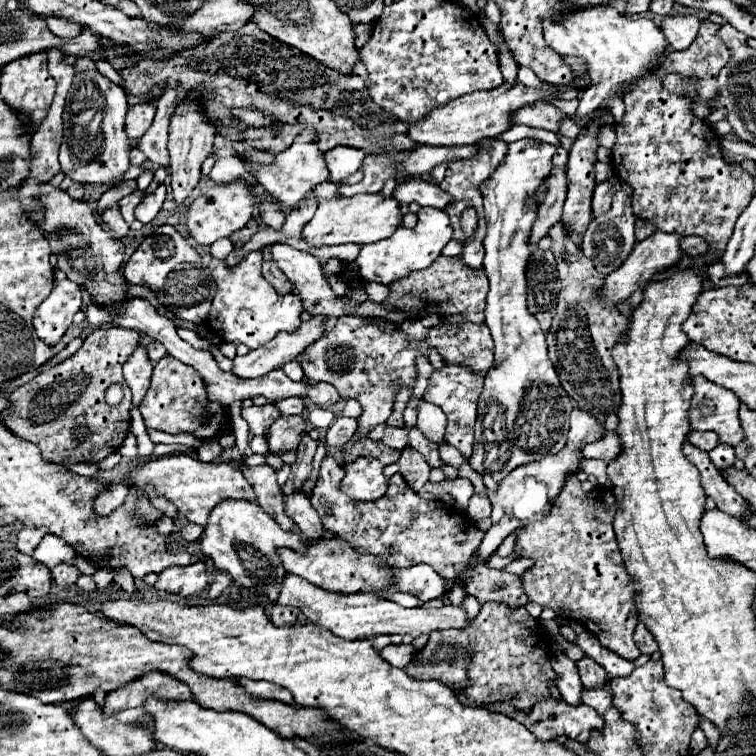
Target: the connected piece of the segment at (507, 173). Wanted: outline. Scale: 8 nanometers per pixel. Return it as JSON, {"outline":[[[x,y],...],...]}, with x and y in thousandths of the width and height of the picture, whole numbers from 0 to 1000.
{"outline":[[[702,183],[679,188],[657,228],[636,243],[644,286],[639,357],[647,368],[642,429],[655,450],[655,479],[642,497],[642,513],[634,524],[628,587],[620,614],[657,638],[689,614],[716,608],[724,598],[739,598],[750,585],[753,548],[758,542],[724,471],[721,442],[694,402],[694,349],[702,339],[697,317],[710,286],[710,270],[700,262],[726,233],[731,204],[731,190]]]}

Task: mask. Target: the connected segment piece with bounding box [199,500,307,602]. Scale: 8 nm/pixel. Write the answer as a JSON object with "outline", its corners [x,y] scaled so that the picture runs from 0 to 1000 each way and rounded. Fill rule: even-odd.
{"outline":[[[295,661],[276,677],[276,688],[269,696],[269,706],[263,714],[266,730],[282,738],[284,749],[295,757],[303,757],[306,765],[316,775],[343,778],[358,796],[366,794],[369,770],[377,762],[377,751],[372,741],[364,735],[366,725],[388,725],[393,730],[403,730],[403,717],[398,720],[396,706],[374,704],[366,690],[353,683],[337,664],[329,661]]]}

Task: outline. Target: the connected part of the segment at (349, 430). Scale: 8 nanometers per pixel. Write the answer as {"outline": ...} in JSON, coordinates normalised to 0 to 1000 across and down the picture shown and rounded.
{"outline":[[[446,553],[440,558],[440,563],[433,569],[430,574],[430,590],[433,593],[451,593],[470,571],[470,561],[472,556],[470,553],[459,553],[459,556],[451,556]]]}

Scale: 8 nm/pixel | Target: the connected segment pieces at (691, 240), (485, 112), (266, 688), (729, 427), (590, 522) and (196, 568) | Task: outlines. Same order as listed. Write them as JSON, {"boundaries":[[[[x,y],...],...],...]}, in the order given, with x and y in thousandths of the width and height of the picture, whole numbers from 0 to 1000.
{"boundaries":[[[[919,311],[905,313],[901,317],[901,321],[905,321],[907,336],[911,336],[914,341],[921,341],[931,337],[938,329],[938,324],[933,316]]],[[[665,108],[660,116],[652,119],[634,119],[615,124],[610,130],[602,130],[591,135],[589,140],[573,143],[565,153],[557,159],[549,159],[541,164],[541,183],[552,190],[570,190],[570,193],[607,193],[607,190],[631,190],[642,183],[655,183],[663,175],[673,172],[673,153],[679,146],[705,138],[721,127],[734,130],[734,122],[718,122],[718,119],[700,119],[692,111],[671,111]]],[[[311,897],[313,907],[319,907],[324,915],[329,915],[329,921],[335,923],[345,923],[345,926],[366,926],[374,931],[390,931],[388,921],[382,913],[361,905],[361,902],[351,902],[351,899],[329,899],[329,897]]],[[[919,497],[914,503],[919,521],[911,540],[914,569],[943,569],[951,585],[975,590],[985,582],[983,563],[978,558],[978,526],[972,519],[933,503],[933,497]]],[[[750,630],[747,640],[737,656],[737,664],[731,664],[731,672],[721,688],[713,688],[710,693],[700,693],[694,698],[684,701],[684,717],[681,717],[681,733],[708,741],[708,746],[689,759],[692,780],[697,783],[700,794],[729,804],[737,815],[766,820],[776,828],[779,836],[784,836],[792,849],[811,860],[813,865],[840,873],[848,862],[843,852],[837,849],[837,833],[843,828],[843,810],[837,804],[837,772],[835,765],[827,757],[827,746],[816,722],[816,712],[811,704],[811,683],[813,683],[813,659],[806,648],[787,648],[769,653],[769,638],[763,630]]],[[[269,741],[255,743],[245,751],[221,751],[210,759],[205,772],[208,780],[231,783],[239,788],[263,786],[274,775],[274,749]]]]}

